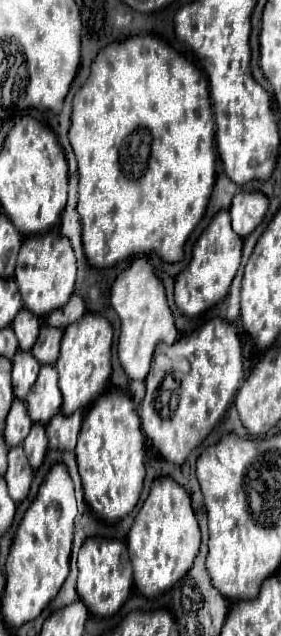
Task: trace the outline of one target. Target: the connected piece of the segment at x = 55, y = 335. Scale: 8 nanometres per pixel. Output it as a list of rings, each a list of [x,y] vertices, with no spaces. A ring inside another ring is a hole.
[[[42,323],[40,335],[38,335],[38,339],[32,347],[32,353],[34,353],[34,357],[38,359],[40,365],[46,365],[46,363],[54,365],[54,361],[58,359],[60,341],[62,341],[62,329]]]

